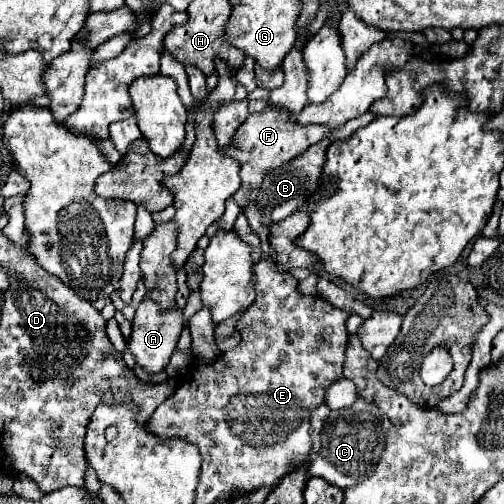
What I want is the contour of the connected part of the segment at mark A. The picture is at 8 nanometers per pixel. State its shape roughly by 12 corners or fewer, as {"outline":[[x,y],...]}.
{"outline":[[145,294],[129,348],[147,372],[161,372],[183,330],[183,310]]}

